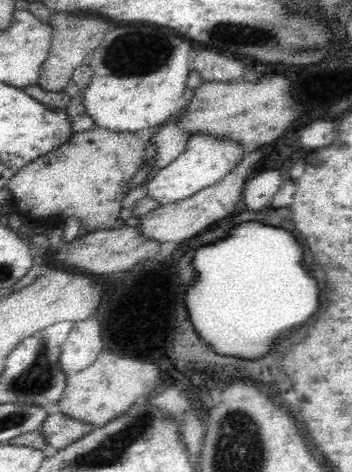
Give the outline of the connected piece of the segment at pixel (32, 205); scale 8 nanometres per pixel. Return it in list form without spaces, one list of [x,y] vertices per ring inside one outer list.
[[[96,126],[81,133],[72,132],[70,138],[62,146],[52,149],[24,166],[8,182],[7,187],[18,209],[28,209],[31,212],[28,216],[32,216],[32,218],[40,218],[50,223],[64,221],[69,216],[76,216],[81,220],[81,227],[86,226],[90,233],[98,230],[116,230],[122,226],[123,222],[116,217],[122,210],[120,201],[126,195],[127,180],[142,164],[141,160],[147,145],[148,142],[137,137],[135,133],[110,132]]]

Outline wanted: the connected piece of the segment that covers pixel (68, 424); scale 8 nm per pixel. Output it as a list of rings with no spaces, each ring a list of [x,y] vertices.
[[[62,413],[49,414],[40,428],[45,444],[54,450],[64,450],[71,442],[77,441],[93,428],[89,424],[82,424],[72,420]]]

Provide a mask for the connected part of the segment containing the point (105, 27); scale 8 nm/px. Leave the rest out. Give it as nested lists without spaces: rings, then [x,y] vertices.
[[[54,13],[50,20],[50,25],[53,28],[51,47],[46,60],[40,66],[38,88],[46,93],[65,92],[68,84],[73,81],[74,72],[87,61],[88,56],[104,40],[106,33],[110,30],[110,24],[111,22],[108,20],[97,18],[92,14]]]

